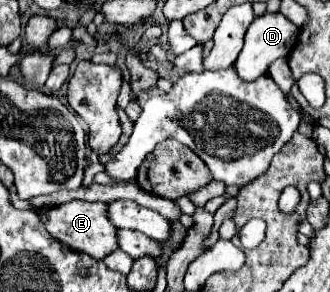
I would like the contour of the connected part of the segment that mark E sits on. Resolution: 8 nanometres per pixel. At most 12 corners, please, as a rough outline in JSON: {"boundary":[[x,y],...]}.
{"boundary":[[106,203],[46,211],[46,229],[94,259],[118,249]]}

